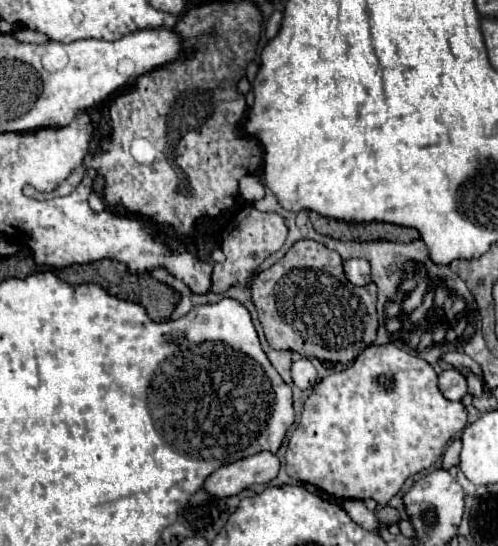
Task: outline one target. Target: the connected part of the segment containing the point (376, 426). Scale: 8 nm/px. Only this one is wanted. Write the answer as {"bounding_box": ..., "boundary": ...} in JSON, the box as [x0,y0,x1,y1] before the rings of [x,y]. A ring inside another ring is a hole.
{"bounding_box":[286,343,466,505],"boundary":[[[386,343],[386,345],[370,345],[366,347],[358,357],[356,361],[340,371],[340,373],[332,373],[328,377],[324,377],[310,393],[310,397],[306,399],[304,403],[304,409],[302,409],[302,417],[300,417],[300,425],[294,429],[290,441],[288,441],[288,449],[286,449],[286,471],[292,479],[296,481],[304,481],[304,483],[310,483],[338,499],[374,499],[376,503],[380,505],[386,505],[390,497],[394,497],[400,487],[404,485],[404,481],[414,475],[414,473],[420,473],[420,471],[426,471],[430,467],[434,467],[436,459],[440,457],[442,453],[442,447],[458,433],[466,427],[466,409],[460,401],[448,401],[440,389],[438,389],[438,375],[436,371],[430,367],[430,363],[426,363],[424,359],[416,357],[416,355],[410,355],[402,349],[398,349],[396,345],[392,343]]]}

